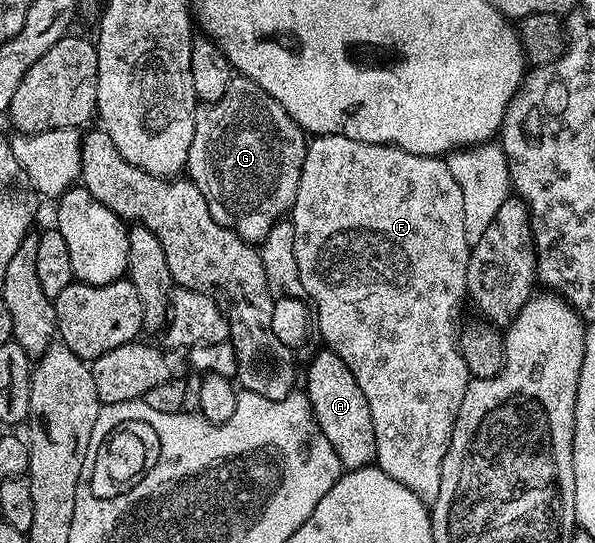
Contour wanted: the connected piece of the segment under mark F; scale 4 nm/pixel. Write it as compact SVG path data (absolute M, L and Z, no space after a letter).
M314 136L306 145L300 186L296 190L294 207L288 213L288 220L295 228L296 261L303 293L316 309L316 332L318 328L326 343L323 345L329 351L344 358L344 366L352 370L356 386L360 386L360 390L364 390L364 398L368 398L368 410L372 410L372 430L376 430L377 467L382 468L388 478L396 478L396 482L408 486L408 490L412 490L426 505L432 506L440 494L442 463L460 414L460 402L464 402L464 390L468 390L472 379L459 348L458 326L458 319L462 316L462 299L465 301L468 296L466 271L472 245L464 230L464 194L460 194L460 186L456 186L456 178L452 178L449 163L437 156L405 152L394 144L369 144L343 136Z

